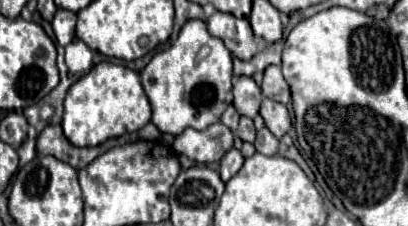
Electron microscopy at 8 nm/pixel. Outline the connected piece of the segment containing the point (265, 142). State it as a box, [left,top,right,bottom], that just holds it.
[255,127,279,155]

